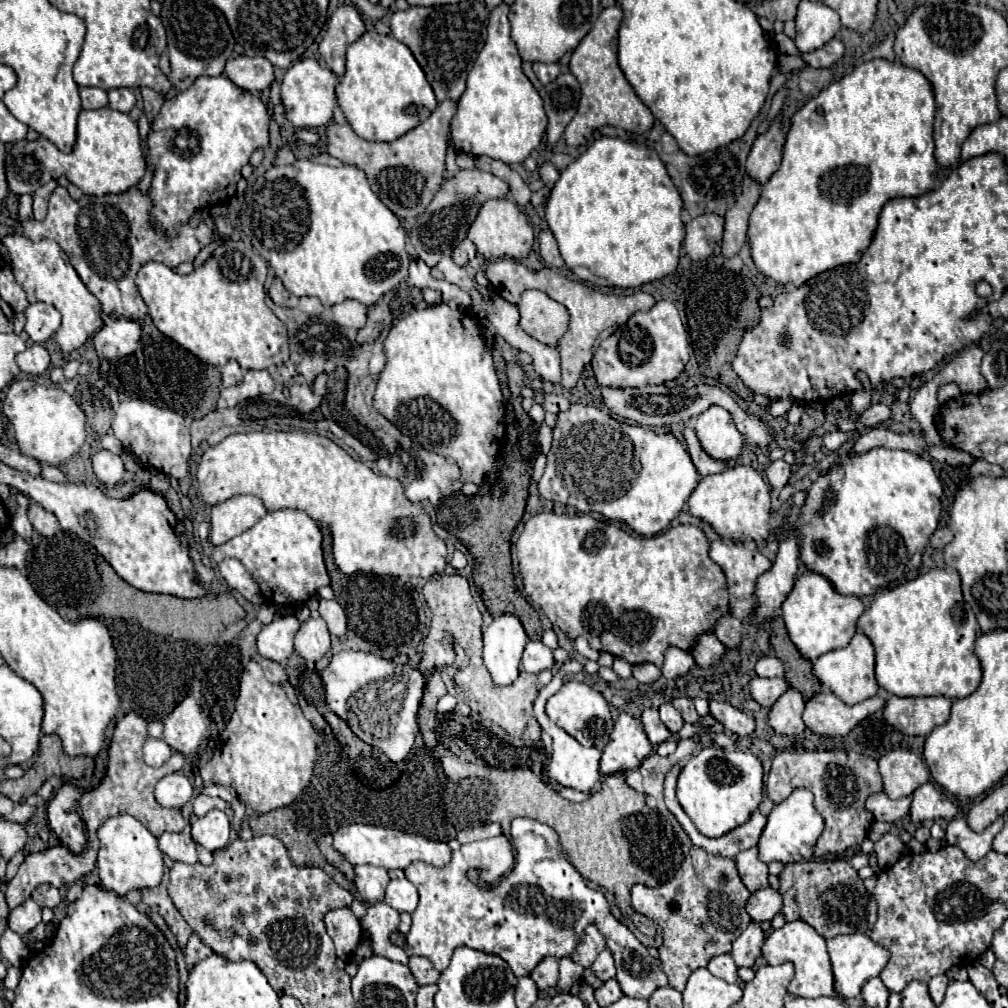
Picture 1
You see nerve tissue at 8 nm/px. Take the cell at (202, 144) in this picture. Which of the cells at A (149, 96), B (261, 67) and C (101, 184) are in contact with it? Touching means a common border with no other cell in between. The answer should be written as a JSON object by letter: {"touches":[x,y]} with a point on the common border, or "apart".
{"A":{"touches":[159,110]},"B":{"touches":[240,87]},"C":{"touches":[144,152]}}

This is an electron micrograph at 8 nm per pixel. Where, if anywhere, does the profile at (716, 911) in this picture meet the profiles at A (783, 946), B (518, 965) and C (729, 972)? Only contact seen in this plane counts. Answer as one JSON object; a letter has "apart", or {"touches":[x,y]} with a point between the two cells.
{"A":"apart","B":{"touches":[663,971]},"C":{"touches":[715,956]}}

